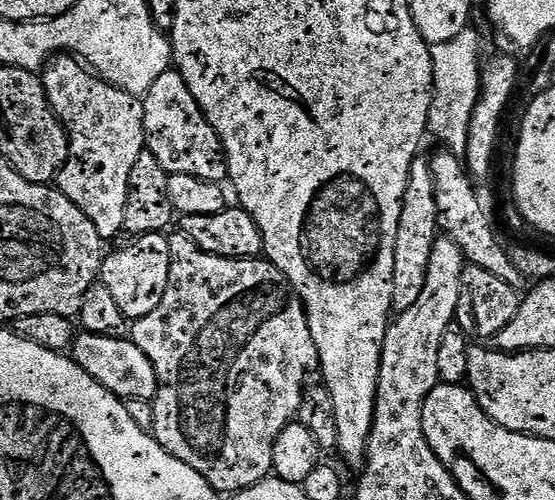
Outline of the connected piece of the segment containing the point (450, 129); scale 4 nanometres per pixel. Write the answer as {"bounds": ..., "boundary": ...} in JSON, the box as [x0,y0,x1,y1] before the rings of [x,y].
{"bounds":[428,29,482,159],"boundary":[[[475,29],[463,30],[459,36],[446,42],[431,47],[432,52],[432,103],[428,113],[428,130],[437,138],[439,145],[463,159],[466,152],[466,144],[470,136],[470,120],[476,107],[476,101],[480,95],[480,72],[482,69],[482,57],[480,58],[480,38],[474,32]]]}

